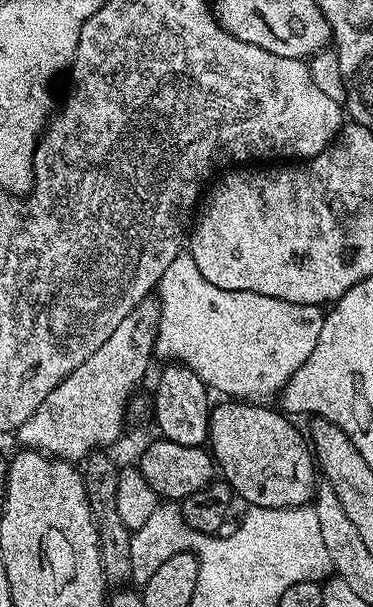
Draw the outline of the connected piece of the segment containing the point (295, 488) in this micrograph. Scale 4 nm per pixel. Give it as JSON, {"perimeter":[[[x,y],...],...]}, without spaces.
{"perimeter":[[[223,400],[220,406],[215,404],[211,408],[209,449],[222,481],[238,497],[240,494],[248,507],[288,510],[291,506],[308,505],[315,496],[317,462],[312,447],[287,419],[290,417],[276,410],[251,400]]]}

